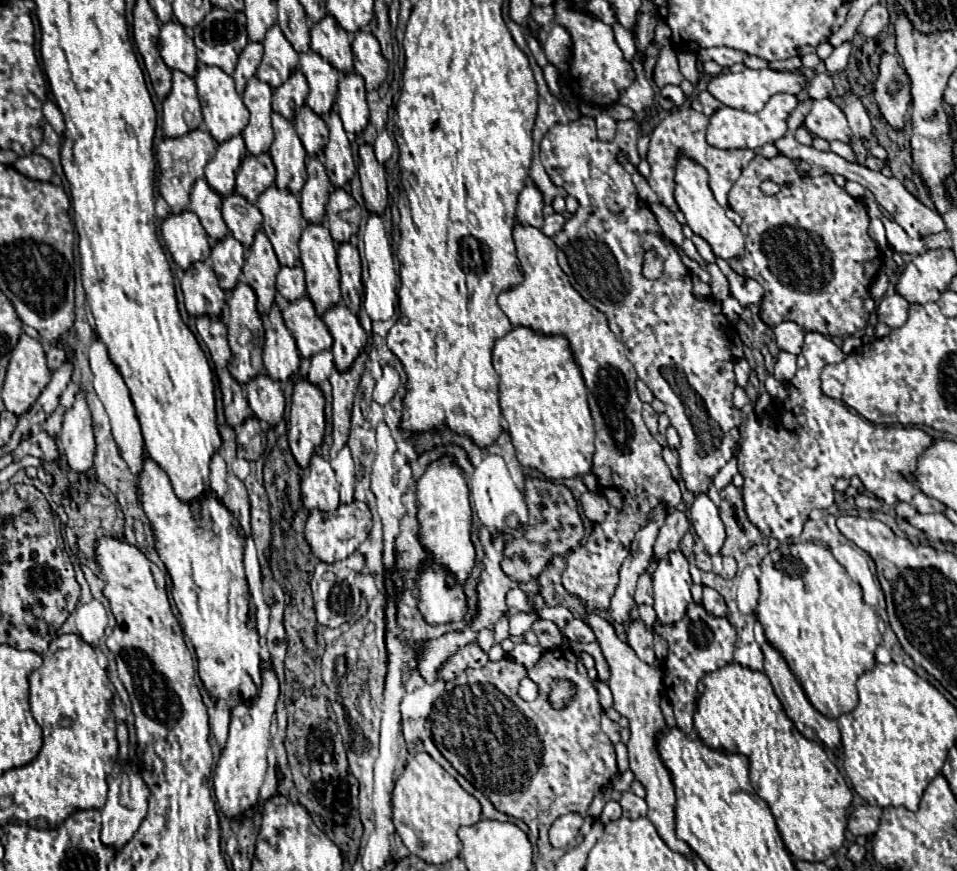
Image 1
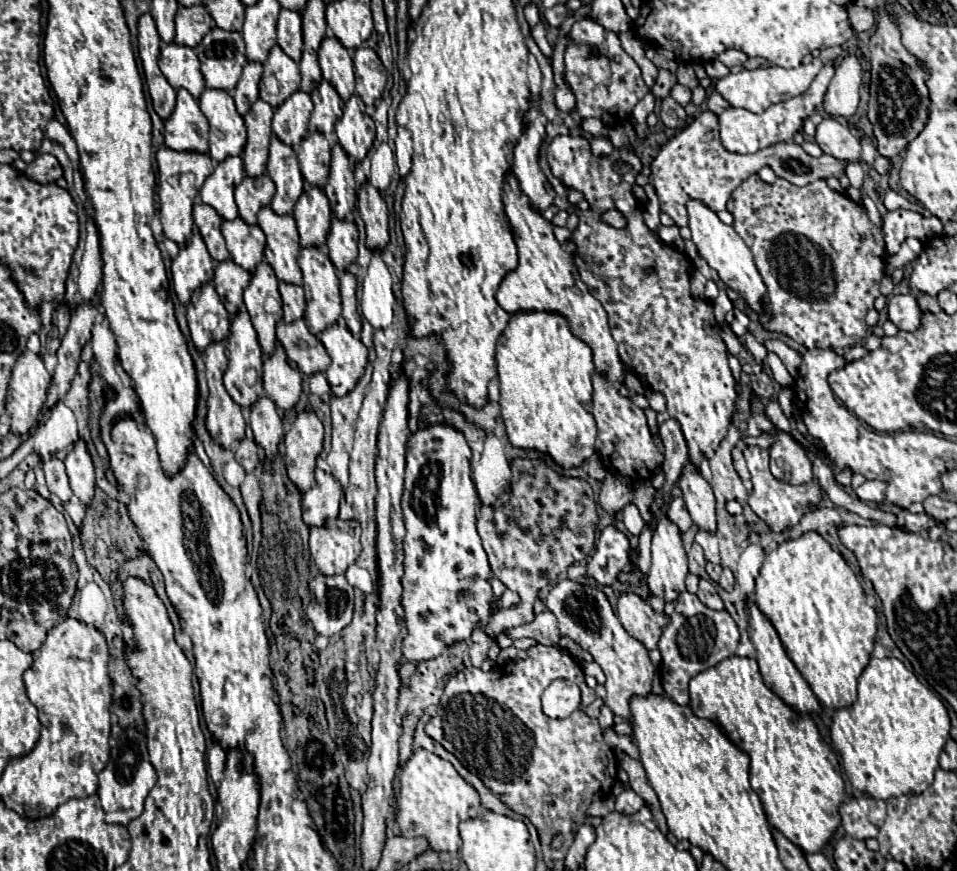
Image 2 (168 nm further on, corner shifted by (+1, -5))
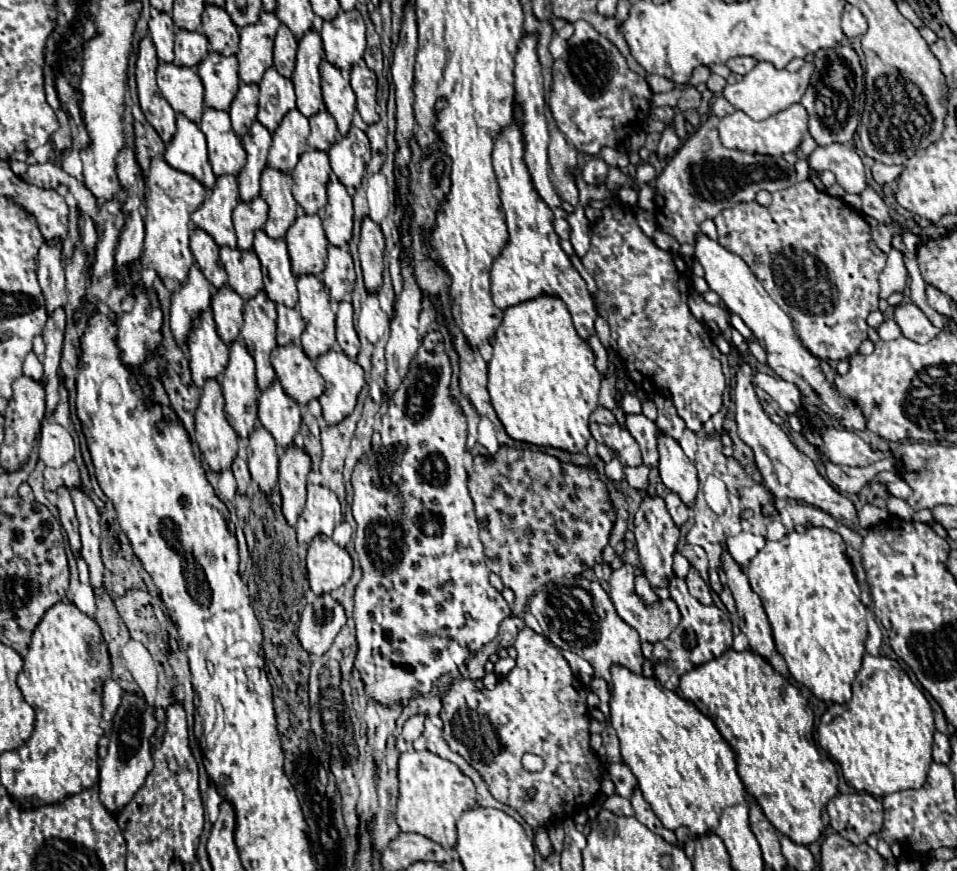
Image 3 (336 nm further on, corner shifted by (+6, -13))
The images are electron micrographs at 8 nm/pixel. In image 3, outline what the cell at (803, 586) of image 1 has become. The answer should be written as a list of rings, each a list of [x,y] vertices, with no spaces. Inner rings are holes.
[[[809,526],[803,532],[789,532],[777,542],[767,540],[765,548],[751,558],[747,576],[751,588],[763,602],[773,628],[777,652],[785,658],[791,676],[799,684],[807,686],[819,700],[827,704],[845,704],[851,698],[851,684],[865,654],[867,608],[861,602],[861,590],[857,586],[851,560],[847,558],[843,538],[829,528]]]

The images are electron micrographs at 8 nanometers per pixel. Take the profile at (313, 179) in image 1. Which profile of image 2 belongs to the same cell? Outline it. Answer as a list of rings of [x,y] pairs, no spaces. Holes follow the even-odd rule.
[[[304,182],[304,192],[298,198],[292,216],[296,218],[302,246],[324,246],[332,210],[322,188]]]

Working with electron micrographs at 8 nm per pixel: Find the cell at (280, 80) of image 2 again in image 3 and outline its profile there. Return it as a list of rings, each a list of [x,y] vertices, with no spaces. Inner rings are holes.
[[[269,68],[259,84],[259,114],[257,120],[273,134],[281,124],[283,116],[295,108],[295,90],[291,80],[277,74],[275,68]]]

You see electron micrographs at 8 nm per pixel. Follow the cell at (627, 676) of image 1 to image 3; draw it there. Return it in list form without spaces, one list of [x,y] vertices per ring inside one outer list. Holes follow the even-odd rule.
[[[583,576],[549,582],[541,592],[533,594],[533,598],[529,600],[529,612],[537,618],[543,634],[555,646],[585,658],[603,680],[609,682],[611,664],[621,664],[635,674],[641,674],[643,654],[639,634],[635,628],[631,628],[619,618],[609,594],[599,582],[587,580]]]

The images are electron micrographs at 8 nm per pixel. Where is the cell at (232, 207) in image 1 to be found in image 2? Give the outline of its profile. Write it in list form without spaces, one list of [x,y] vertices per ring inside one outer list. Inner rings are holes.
[[[242,218],[224,220],[222,234],[226,238],[226,246],[232,254],[232,260],[238,262],[244,270],[254,270],[258,262],[264,258],[264,232],[258,224],[250,226]]]

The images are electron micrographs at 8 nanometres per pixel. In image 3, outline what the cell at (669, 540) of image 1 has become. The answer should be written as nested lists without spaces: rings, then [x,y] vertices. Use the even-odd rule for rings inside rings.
[[[669,492],[667,498],[665,498],[665,502],[667,502],[667,510],[669,510],[673,522],[675,522],[677,526],[685,524],[687,518],[689,518],[689,508],[687,508],[687,504],[685,504],[675,492]]]

